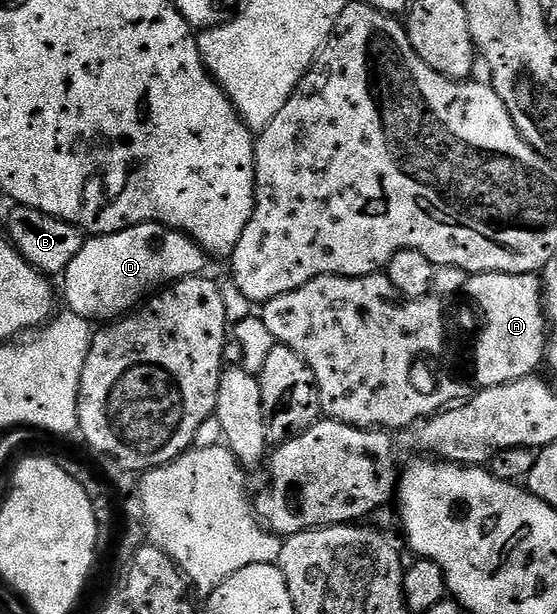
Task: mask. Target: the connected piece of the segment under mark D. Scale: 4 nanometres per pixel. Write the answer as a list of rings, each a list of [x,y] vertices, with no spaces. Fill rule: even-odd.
[[[151,221],[136,227],[128,227],[119,233],[91,236],[83,240],[76,259],[72,259],[64,274],[66,301],[70,304],[67,305],[69,312],[85,317],[91,323],[109,323],[129,314],[143,298],[153,294],[159,287],[185,277],[199,276],[205,270],[202,268],[205,267],[206,261],[208,262],[207,254],[202,252],[201,247],[188,234]]]

